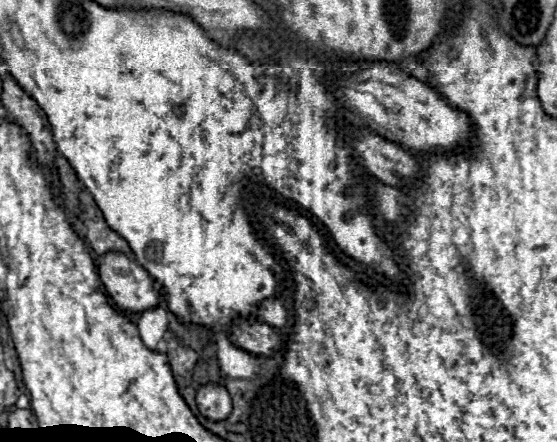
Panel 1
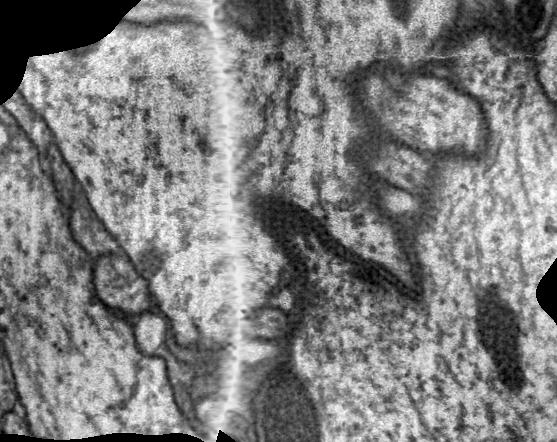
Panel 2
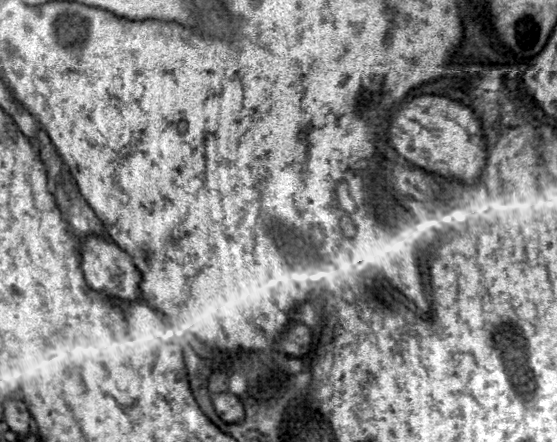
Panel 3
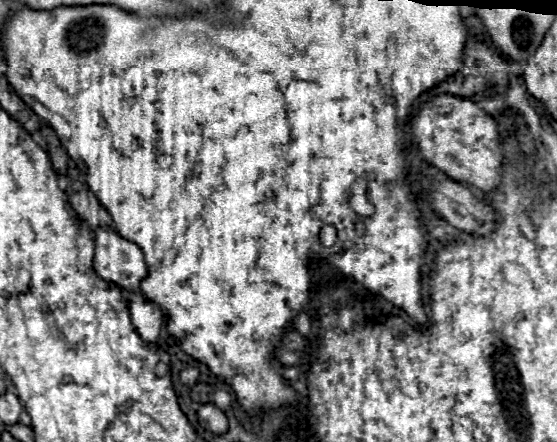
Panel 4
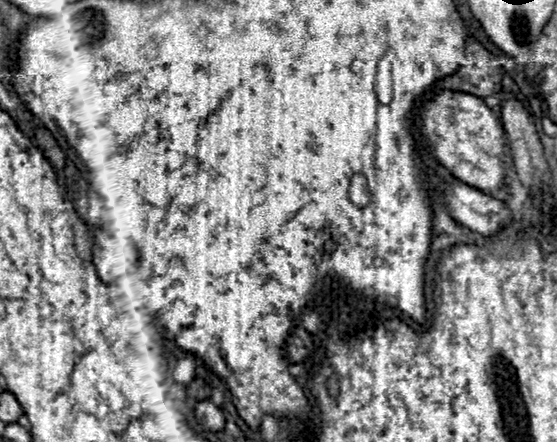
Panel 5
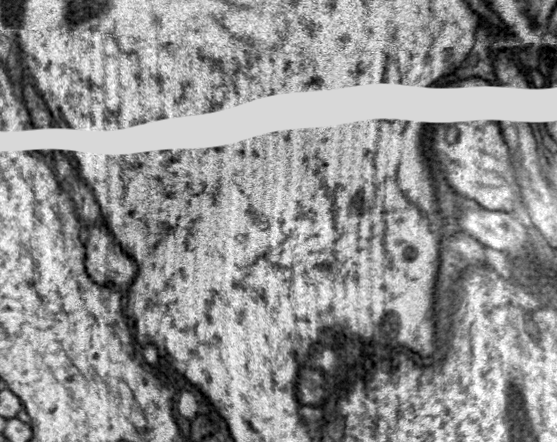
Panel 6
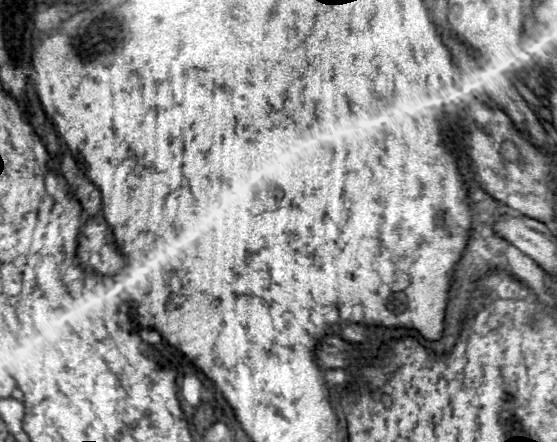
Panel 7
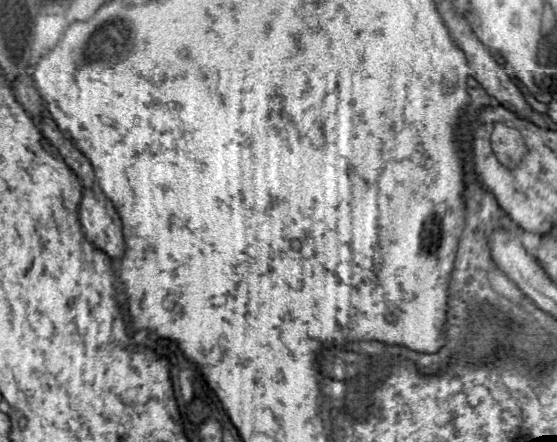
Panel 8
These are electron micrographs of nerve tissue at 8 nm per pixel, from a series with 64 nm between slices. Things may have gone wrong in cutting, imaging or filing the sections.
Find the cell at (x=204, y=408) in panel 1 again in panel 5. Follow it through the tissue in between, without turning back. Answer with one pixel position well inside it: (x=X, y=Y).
(x=208, y=413)

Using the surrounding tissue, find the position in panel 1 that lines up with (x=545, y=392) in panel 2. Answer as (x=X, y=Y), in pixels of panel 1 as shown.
(x=546, y=396)

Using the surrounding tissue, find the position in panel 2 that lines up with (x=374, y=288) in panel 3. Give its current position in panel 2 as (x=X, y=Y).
(x=366, y=279)

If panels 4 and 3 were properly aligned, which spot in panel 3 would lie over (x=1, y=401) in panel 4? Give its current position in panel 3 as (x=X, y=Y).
(x=4, y=401)

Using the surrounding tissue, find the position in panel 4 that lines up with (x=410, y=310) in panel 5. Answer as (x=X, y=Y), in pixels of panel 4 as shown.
(x=412, y=317)

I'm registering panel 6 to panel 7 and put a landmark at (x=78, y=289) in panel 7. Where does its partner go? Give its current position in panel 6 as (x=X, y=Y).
(x=89, y=293)

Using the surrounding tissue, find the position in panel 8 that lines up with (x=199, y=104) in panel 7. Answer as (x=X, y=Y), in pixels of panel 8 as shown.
(x=192, y=105)

